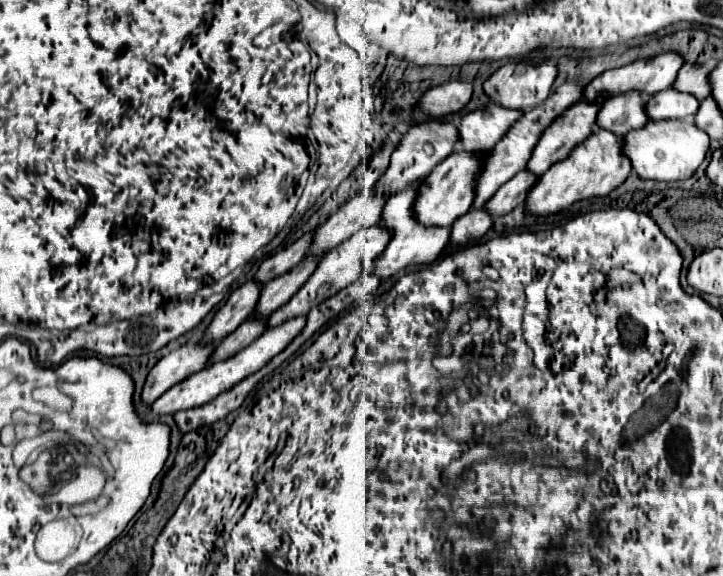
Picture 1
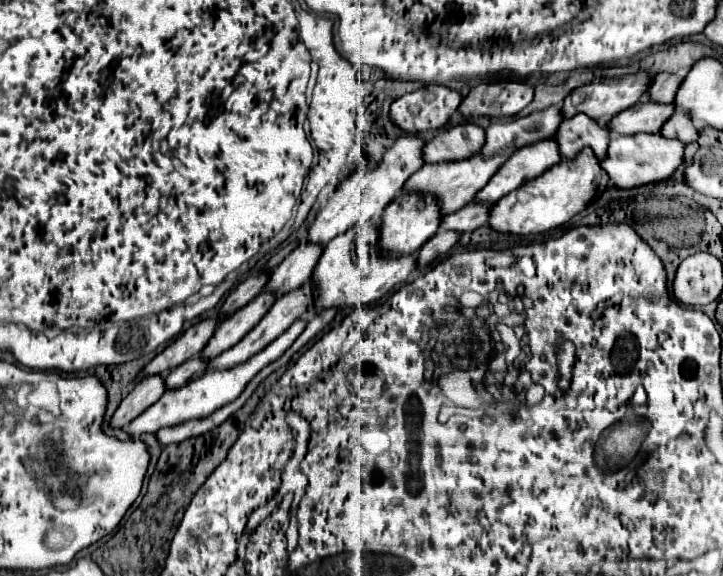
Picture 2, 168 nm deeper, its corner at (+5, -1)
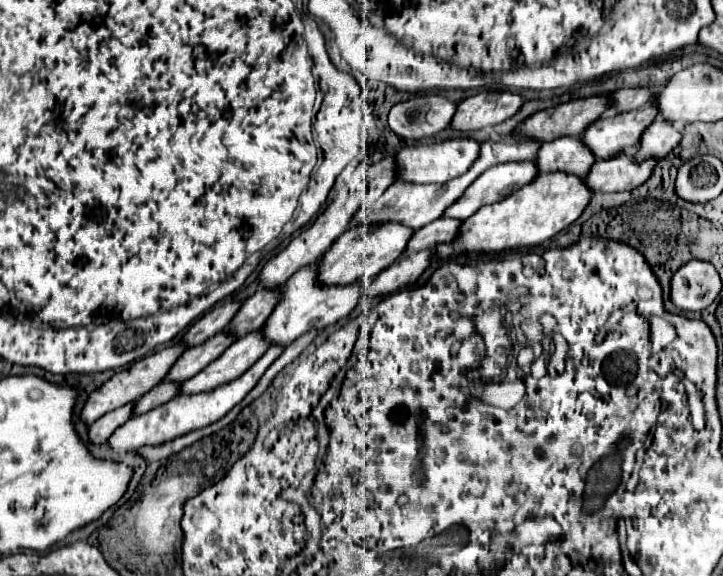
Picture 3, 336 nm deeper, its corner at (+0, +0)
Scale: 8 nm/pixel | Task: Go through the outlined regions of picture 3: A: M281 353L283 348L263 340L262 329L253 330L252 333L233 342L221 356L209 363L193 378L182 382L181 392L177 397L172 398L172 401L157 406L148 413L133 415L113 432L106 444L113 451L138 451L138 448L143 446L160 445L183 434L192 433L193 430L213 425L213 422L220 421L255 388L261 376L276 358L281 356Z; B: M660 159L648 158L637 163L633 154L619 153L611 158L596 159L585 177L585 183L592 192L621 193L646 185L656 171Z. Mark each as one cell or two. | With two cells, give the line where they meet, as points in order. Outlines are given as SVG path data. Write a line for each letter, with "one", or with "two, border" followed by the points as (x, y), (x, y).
A: two, border (269, 344), (264, 353), (242, 374), (228, 382), (221, 383), (205, 391), (180, 393)
B: one

